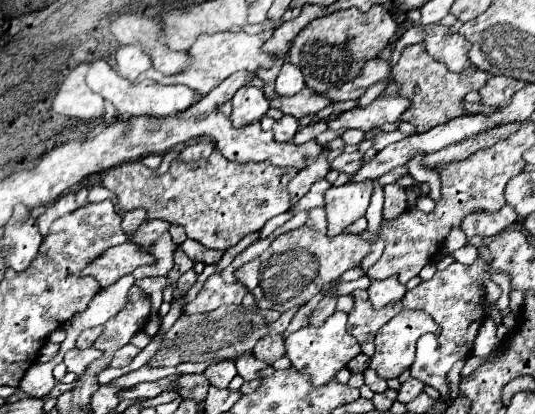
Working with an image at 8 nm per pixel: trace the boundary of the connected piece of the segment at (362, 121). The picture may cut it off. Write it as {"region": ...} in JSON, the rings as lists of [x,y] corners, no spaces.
{"region":[[[377,96],[365,108],[353,108],[343,112],[337,118],[325,118],[331,130],[337,128],[357,128],[357,130],[371,130],[385,122],[397,122],[399,116],[409,108],[409,100],[403,96]]]}

